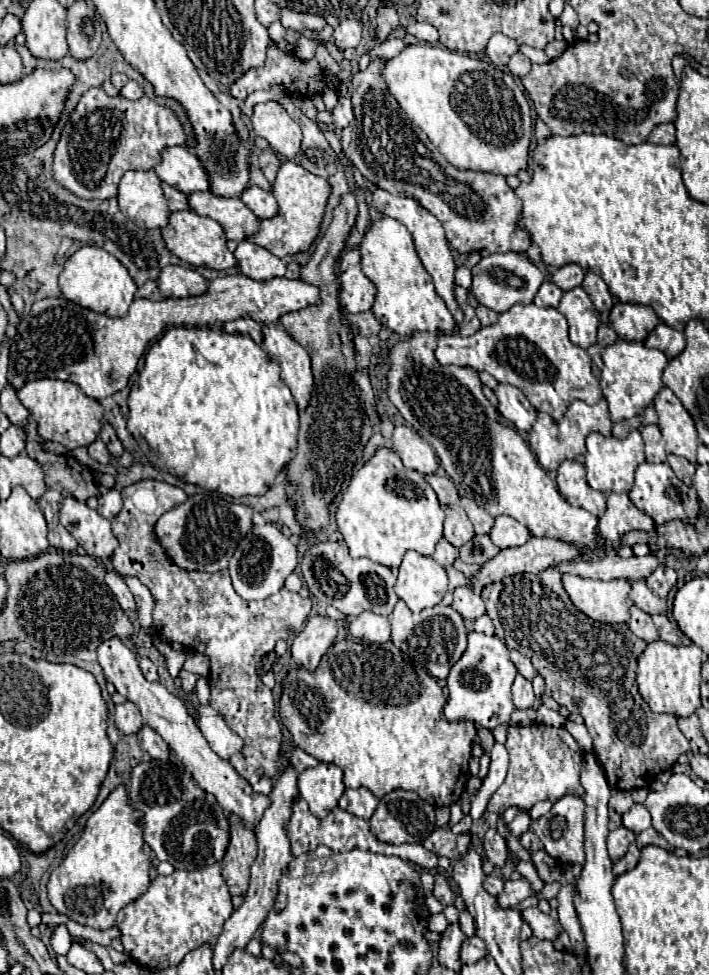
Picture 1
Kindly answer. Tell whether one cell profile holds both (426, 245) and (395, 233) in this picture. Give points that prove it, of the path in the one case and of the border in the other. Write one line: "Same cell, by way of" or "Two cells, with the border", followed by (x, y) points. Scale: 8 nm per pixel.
Two cells, with the border (383, 216), (392, 217), (407, 227), (409, 233), (413, 236), (417, 255), (427, 273), (432, 277), (435, 291), (445, 300), (449, 311), (456, 319)

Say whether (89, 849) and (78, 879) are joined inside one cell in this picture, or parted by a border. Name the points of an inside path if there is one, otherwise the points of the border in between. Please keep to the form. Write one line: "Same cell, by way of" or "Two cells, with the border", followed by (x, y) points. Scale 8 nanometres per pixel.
Same cell, by way of (89, 867)

